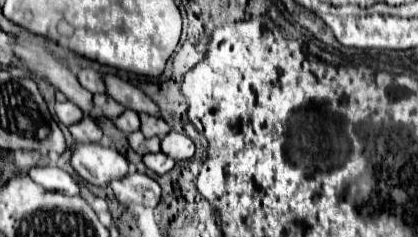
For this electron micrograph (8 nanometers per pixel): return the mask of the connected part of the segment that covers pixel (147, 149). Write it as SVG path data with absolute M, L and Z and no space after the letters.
M141 131L131 133L127 139L129 139L129 147L131 147L135 153L139 153L139 155L145 155L145 153L157 153L157 151L159 151L159 143L161 143L157 137L151 137L151 139L143 137Z

